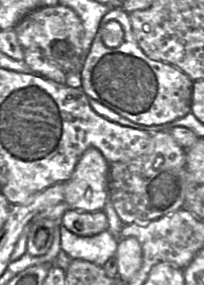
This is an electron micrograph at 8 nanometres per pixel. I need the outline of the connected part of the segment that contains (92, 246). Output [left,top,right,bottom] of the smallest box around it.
[59,225,119,266]

